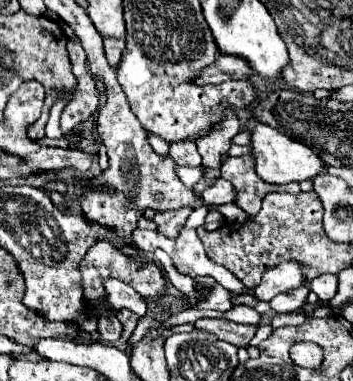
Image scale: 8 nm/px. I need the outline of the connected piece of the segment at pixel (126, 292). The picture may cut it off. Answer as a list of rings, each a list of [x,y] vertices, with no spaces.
[[[107,279],[107,281],[105,281],[105,289],[107,289],[107,303],[109,303],[111,307],[101,307],[101,309],[97,309],[95,313],[97,313],[99,317],[107,317],[107,315],[111,315],[111,313],[115,313],[115,311],[119,311],[119,309],[129,309],[129,311],[137,313],[139,317],[143,317],[143,315],[147,313],[145,301],[141,299],[141,295],[139,295],[133,287],[121,283],[121,281],[117,281],[117,279]]]

